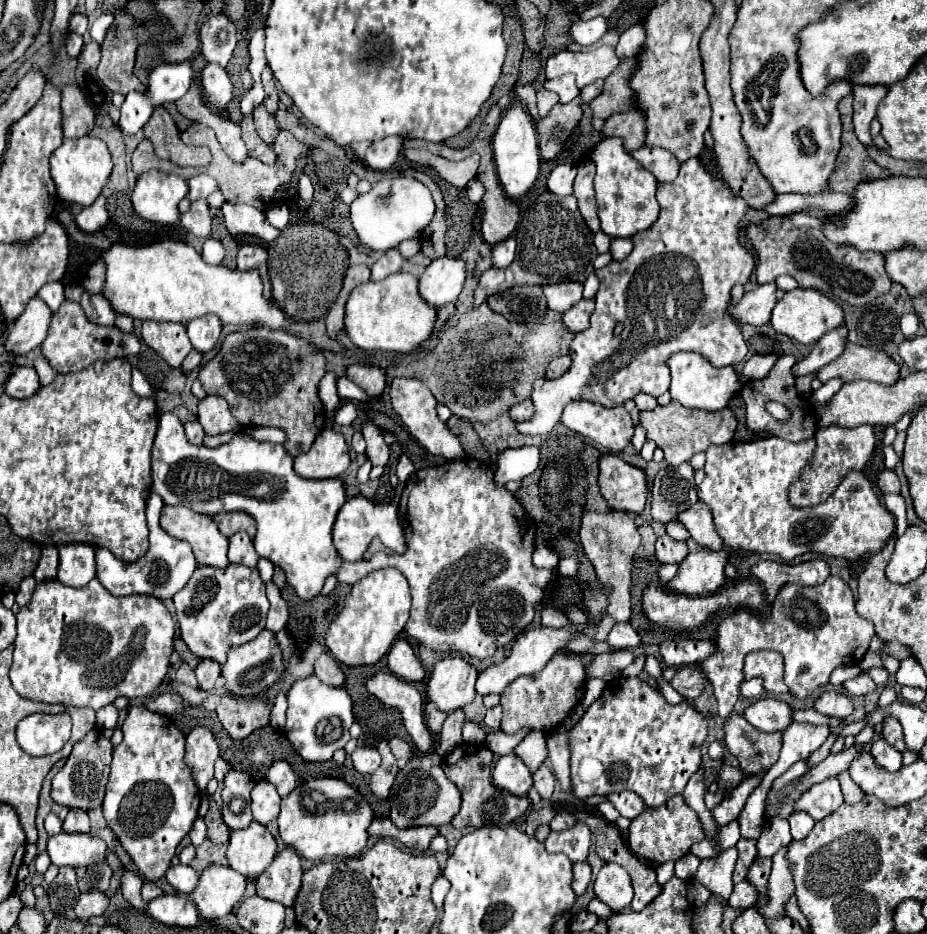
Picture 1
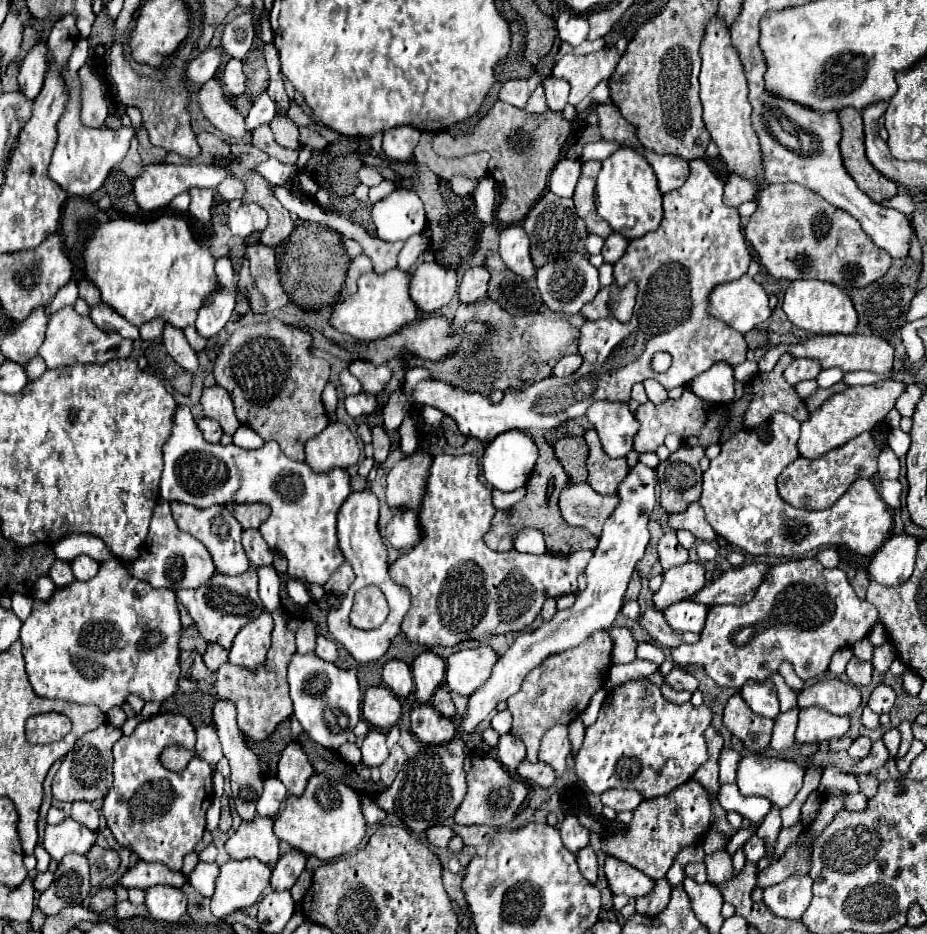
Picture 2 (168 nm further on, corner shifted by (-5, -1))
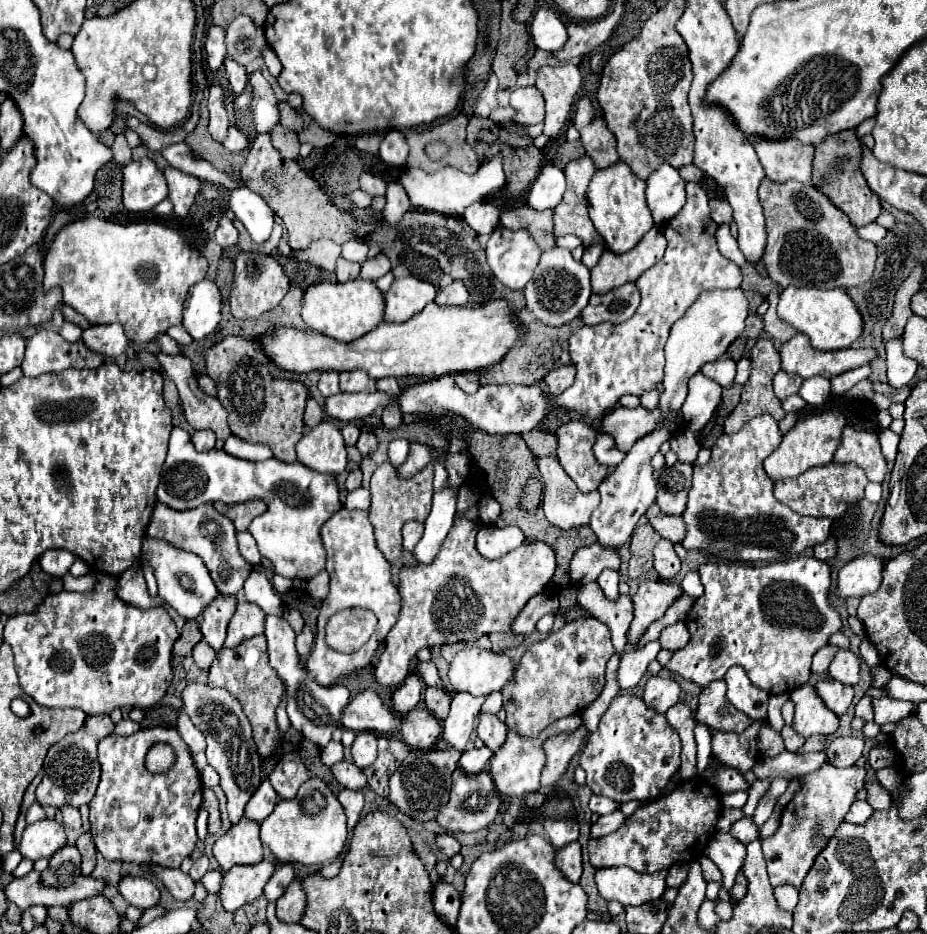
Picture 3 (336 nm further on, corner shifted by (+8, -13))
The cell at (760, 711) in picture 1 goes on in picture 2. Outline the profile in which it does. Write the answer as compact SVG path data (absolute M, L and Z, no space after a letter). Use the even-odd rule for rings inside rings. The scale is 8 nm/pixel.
M763 681L763 683L747 683L741 689L741 697L751 707L751 711L757 713L757 715L761 715L761 717L775 719L779 715L777 691L775 691L775 687L769 681Z

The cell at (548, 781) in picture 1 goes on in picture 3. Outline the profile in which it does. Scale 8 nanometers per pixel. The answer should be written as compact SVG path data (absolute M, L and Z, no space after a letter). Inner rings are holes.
M580 715L554 721L544 733L540 733L540 737L534 737L534 739L528 739L528 737L524 737L520 733L508 731L504 745L490 757L490 769L488 769L492 773L492 779L494 779L496 789L500 791L500 795L514 797L514 795L526 795L526 793L538 791L540 789L540 771L542 771L542 767L546 763L544 741L550 735L556 735L560 731L568 731L568 729L572 731L572 729L576 729L576 725L580 725Z

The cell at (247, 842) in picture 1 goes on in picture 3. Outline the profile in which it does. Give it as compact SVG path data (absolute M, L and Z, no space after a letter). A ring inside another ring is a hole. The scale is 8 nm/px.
M242 817L240 823L232 825L222 837L216 839L214 857L224 871L234 865L252 865L262 861L262 843L258 831L260 825L256 821Z

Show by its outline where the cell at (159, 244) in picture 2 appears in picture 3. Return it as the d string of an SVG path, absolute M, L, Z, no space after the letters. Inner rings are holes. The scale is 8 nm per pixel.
M84 217L64 225L50 243L44 257L44 291L60 285L64 303L82 313L92 325L122 323L132 343L148 343L164 329L182 323L186 293L194 283L202 281L206 271L206 257L192 249L177 229L160 223L122 225L100 217Z

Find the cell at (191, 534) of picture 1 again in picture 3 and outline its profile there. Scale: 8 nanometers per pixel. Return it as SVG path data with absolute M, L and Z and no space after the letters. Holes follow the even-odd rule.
M158 503L154 507L146 535L152 539L164 539L178 549L200 555L204 559L206 567L210 569L210 575L222 595L238 595L244 581L248 579L248 575L254 569L252 565L248 565L248 561L244 561L244 557L238 551L236 529L234 529L232 521L226 515L218 513L212 507L212 503L200 505L190 511L174 511L174 509L168 509L166 505Z

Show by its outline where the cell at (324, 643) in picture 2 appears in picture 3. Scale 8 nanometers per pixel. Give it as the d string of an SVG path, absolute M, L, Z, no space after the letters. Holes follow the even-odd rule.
M304 625L304 629L296 635L296 651L298 651L298 655L302 659L306 659L310 649L312 649L312 645L314 645L314 633L310 631L310 627Z

